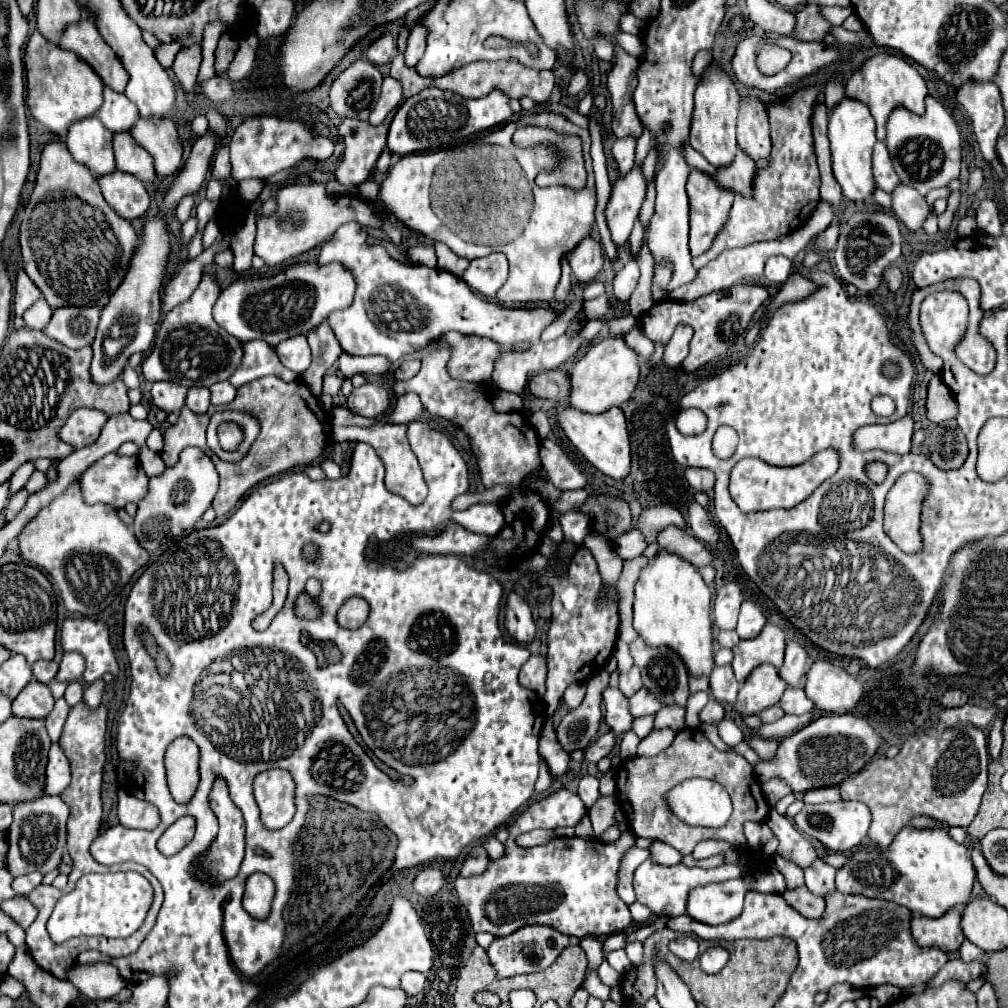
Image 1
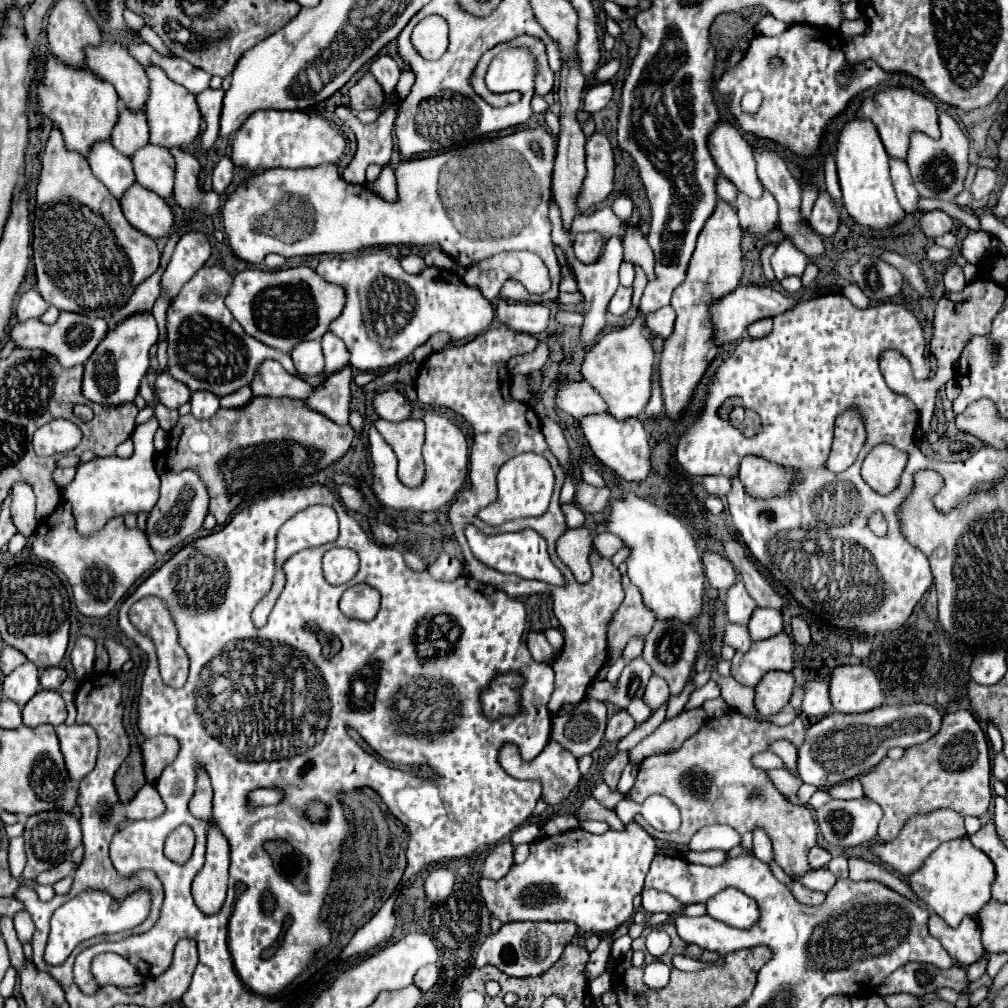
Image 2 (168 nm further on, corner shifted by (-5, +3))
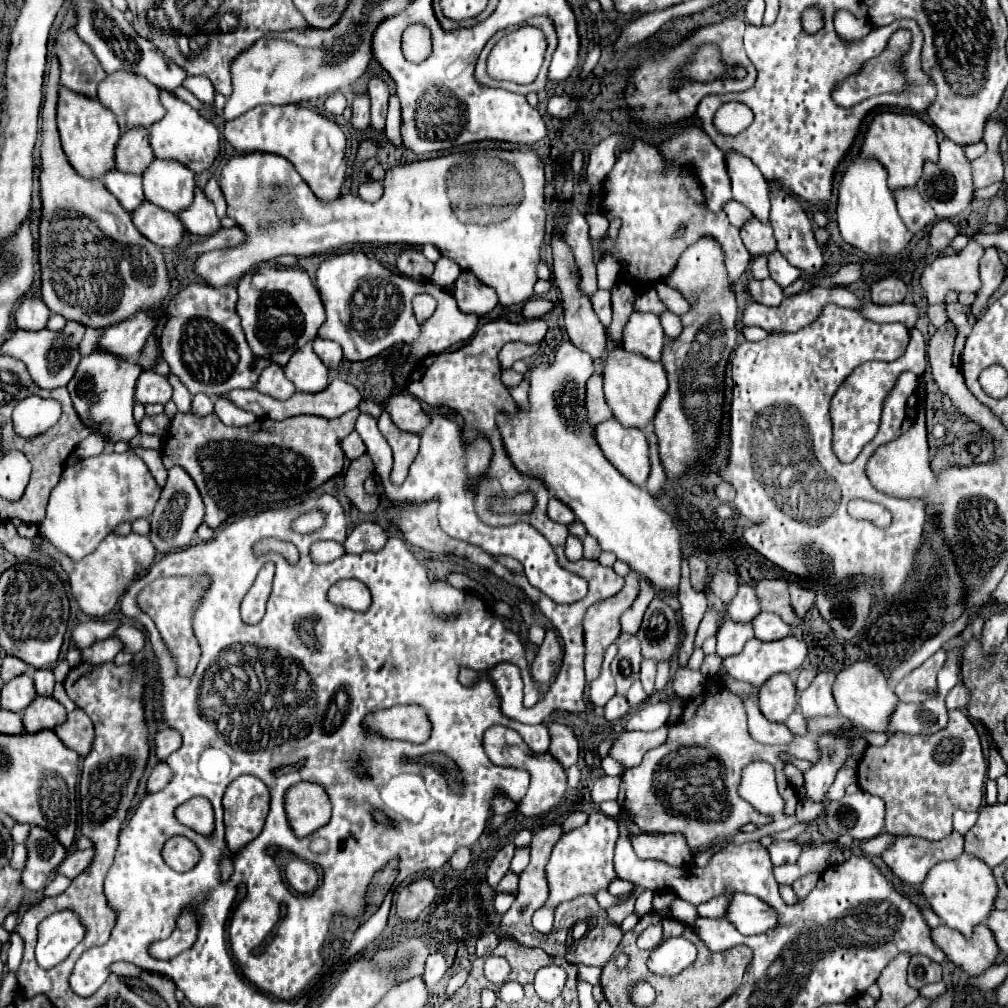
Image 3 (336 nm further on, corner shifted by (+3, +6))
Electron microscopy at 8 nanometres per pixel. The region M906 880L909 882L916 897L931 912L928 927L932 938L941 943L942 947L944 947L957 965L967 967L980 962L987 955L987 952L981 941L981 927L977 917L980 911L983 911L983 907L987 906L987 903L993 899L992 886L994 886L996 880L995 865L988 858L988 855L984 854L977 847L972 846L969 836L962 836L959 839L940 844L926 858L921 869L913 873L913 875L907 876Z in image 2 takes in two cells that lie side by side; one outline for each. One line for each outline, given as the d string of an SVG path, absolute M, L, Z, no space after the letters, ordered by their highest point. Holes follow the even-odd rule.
M962 836L940 844L926 858L921 869L907 876L906 880L931 914L939 915L947 925L955 928L967 916L977 918L983 907L991 902L996 873L988 855L972 846L969 836Z
M930 914L928 927L932 938L941 943L959 966L971 966L987 955L981 941L981 927L977 918L967 916L954 928L947 925L939 915Z

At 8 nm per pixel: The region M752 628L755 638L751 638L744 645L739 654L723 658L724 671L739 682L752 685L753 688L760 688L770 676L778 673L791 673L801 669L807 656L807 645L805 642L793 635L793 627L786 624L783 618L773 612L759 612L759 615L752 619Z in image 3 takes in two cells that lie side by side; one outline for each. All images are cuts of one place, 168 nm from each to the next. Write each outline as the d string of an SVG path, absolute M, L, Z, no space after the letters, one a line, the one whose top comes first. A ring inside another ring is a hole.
M759 612L759 615L752 619L751 624L754 636L764 642L784 639L793 633L793 627L773 612Z
M793 634L784 637L784 639L770 642L764 642L755 637L748 640L739 654L723 658L722 669L727 672L727 675L732 676L737 681L750 684L757 689L770 676L778 673L795 674L795 672L799 671L801 665L805 662L807 651L808 648L805 642Z

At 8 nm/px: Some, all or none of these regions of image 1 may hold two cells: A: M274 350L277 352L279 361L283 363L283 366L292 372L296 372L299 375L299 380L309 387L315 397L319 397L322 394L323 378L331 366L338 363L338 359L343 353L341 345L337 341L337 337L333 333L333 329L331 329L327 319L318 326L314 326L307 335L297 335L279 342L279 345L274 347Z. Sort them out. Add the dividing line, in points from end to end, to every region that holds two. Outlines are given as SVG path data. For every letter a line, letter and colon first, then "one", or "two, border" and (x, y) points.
A: two, border (306, 335), (311, 353), (311, 362), (299, 376)

